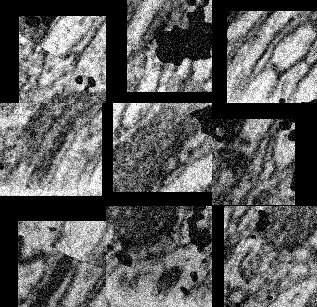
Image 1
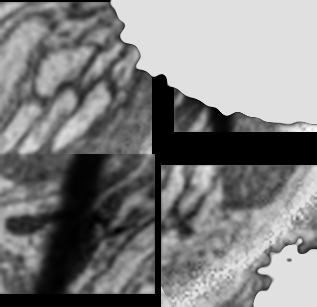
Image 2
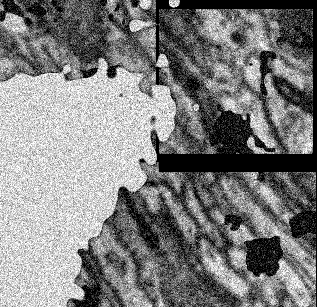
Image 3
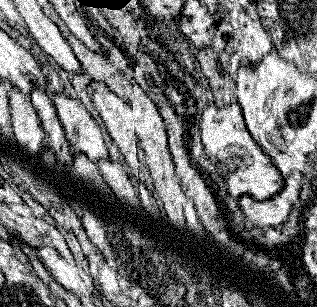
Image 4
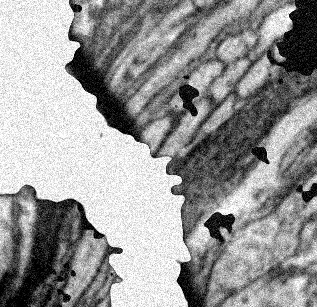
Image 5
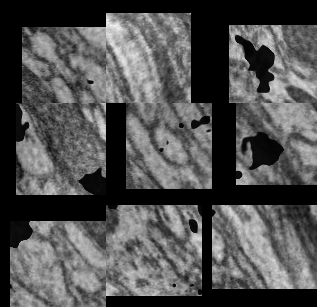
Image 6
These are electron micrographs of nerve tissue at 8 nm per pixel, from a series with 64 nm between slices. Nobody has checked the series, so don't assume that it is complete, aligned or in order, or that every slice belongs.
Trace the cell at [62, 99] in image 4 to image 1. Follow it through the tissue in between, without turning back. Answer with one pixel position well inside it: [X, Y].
[290, 51]

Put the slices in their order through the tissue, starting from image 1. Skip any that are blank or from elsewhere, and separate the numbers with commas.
1, 5, 6, 3, 2, 4

